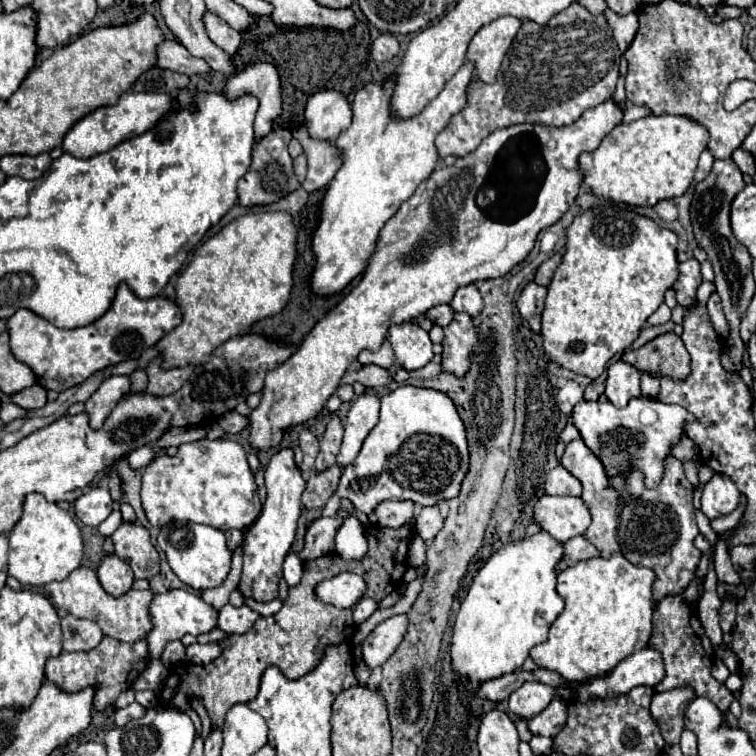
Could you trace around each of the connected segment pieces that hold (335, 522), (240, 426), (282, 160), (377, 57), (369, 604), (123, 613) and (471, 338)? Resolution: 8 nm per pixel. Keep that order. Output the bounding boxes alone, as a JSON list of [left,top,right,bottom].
[[297,517,341,561],[219,411,249,435],[237,129,299,207],[371,33,399,61],[353,597,377,625],[45,567,153,641],[441,313,477,377]]

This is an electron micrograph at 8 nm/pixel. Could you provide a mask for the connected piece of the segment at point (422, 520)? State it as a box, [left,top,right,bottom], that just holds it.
[415,507,443,541]

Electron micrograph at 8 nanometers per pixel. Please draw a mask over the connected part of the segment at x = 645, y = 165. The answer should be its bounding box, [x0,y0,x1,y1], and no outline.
[579,115,709,207]

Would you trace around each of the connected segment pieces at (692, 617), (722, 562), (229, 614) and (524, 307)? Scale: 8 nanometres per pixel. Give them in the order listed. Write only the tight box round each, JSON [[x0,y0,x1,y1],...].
[[649,595,733,713],[713,535,743,585],[217,605,259,635],[517,283,547,333]]

